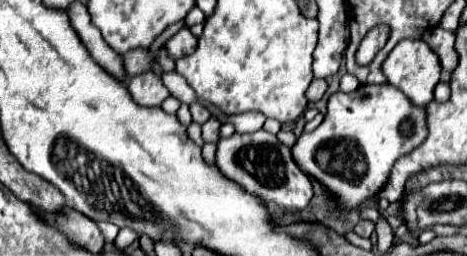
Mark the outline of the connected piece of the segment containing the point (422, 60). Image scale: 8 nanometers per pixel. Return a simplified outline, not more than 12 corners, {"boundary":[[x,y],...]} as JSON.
{"boundary":[[420,39],[400,41],[382,73],[414,105],[434,101],[440,61]]}

